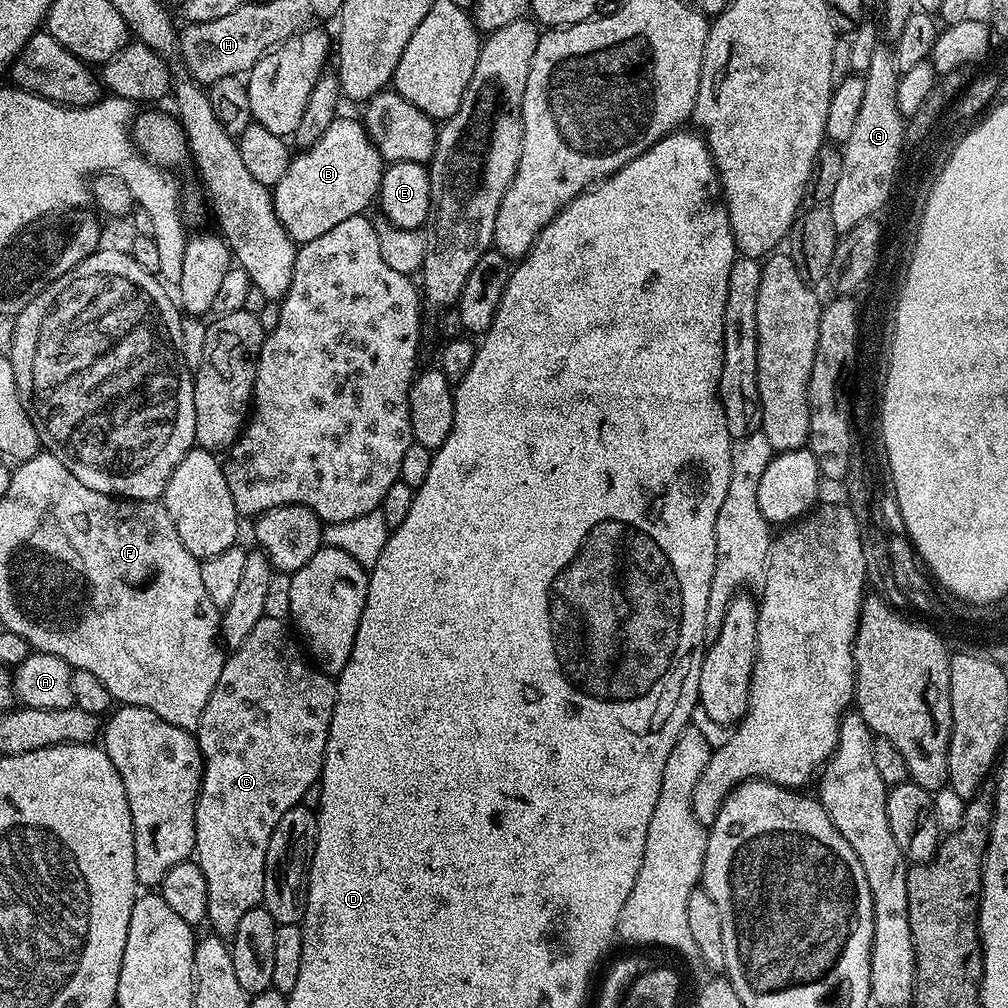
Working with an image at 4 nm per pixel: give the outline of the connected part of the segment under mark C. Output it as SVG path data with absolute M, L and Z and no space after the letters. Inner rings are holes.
M265 615L254 630L250 630L250 638L225 659L218 686L214 686L200 727L194 733L204 755L204 780L200 783L200 797L196 799L194 859L206 878L207 923L212 923L211 931L215 935L225 938L236 933L242 914L261 907L270 834L274 834L274 826L278 826L282 814L303 801L307 788L319 781L324 768L326 738L336 705L336 685L331 675L310 663L287 627L285 621Z

